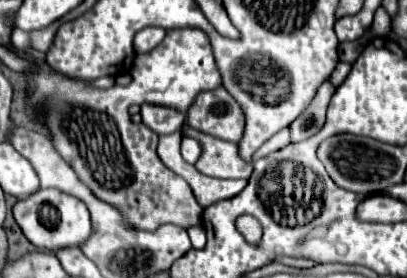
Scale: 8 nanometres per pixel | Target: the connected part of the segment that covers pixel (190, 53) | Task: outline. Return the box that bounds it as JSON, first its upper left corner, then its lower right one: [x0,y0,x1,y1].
[31,30,223,230]

